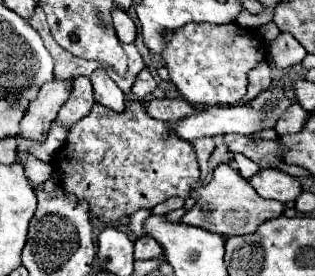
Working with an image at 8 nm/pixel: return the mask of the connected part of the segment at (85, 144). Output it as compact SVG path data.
M126 101L126 109L122 113L110 111L96 103L90 115L86 115L84 119L74 123L74 127L70 127L66 145L62 145L56 151L50 165L66 173L66 177L62 177L60 181L60 187L68 193L74 193L80 201L88 201L90 215L106 223L118 221L140 209L152 209L170 197L186 199L192 195L192 189L200 179L194 147L188 141L174 137L170 123L148 117L140 101Z

